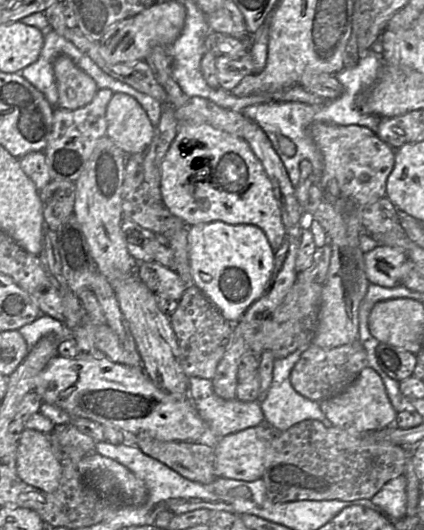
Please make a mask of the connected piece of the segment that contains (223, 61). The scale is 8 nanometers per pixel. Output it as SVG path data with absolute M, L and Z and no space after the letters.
M250 51L241 57L218 54L215 68L220 88L228 93L231 93L245 77L254 74L254 63Z

